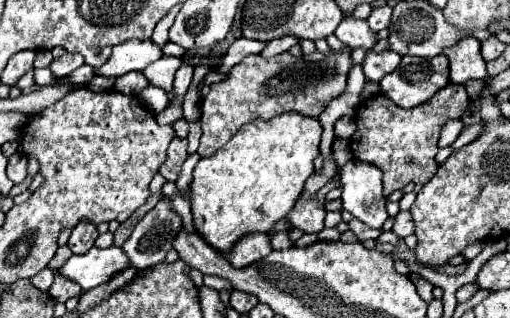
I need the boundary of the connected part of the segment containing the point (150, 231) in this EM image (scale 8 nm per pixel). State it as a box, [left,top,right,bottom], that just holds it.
[123,196,183,270]

